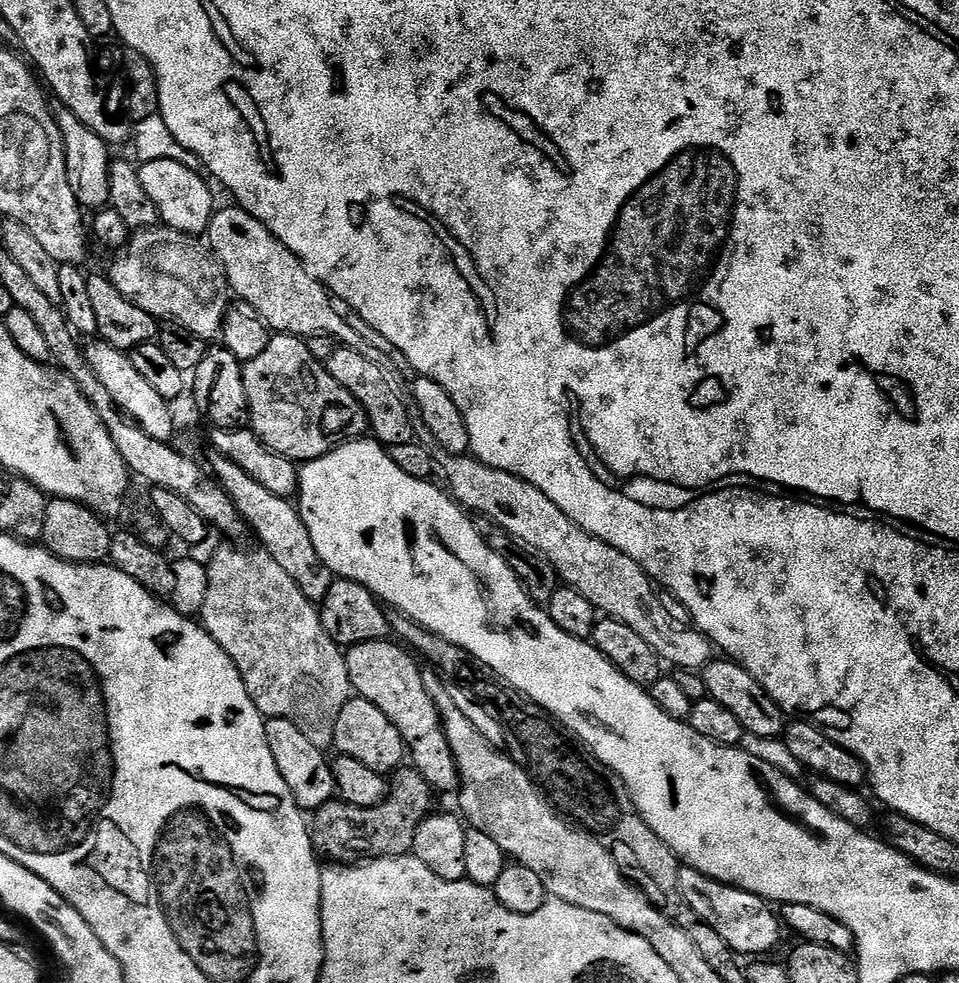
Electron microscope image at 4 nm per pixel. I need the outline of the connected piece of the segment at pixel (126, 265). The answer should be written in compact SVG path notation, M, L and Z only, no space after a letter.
M167 226L145 228L137 231L127 241L128 256L120 256L112 264L110 279L112 285L122 293L134 306L142 306L146 314L155 316L160 322L175 322L186 326L203 340L215 341L221 335L224 327L224 314L230 303L228 279L224 276L224 267L210 251L209 245L203 239L187 236Z

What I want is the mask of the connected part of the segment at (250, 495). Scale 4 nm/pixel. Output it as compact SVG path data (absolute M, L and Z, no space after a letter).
M219 454L213 457L211 475L234 502L239 519L245 520L256 531L256 536L260 539L259 547L268 552L270 558L274 558L274 562L278 562L278 566L282 566L282 570L290 574L290 578L294 578L298 590L302 590L308 600L319 606L326 598L326 590L330 590L334 577L331 570L318 558L318 550L314 550L310 530L306 530L302 522L299 507L292 500L283 500L278 498L278 494L270 494L266 486L254 482L254 478L250 478L250 474L246 474L246 470L242 470L240 466L234 466L230 458Z

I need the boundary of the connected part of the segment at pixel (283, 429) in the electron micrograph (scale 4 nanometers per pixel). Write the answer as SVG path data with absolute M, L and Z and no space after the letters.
M273 335L272 340L258 354L258 358L243 365L244 385L248 399L248 419L256 437L267 448L282 454L293 462L307 462L322 458L327 452L347 444L349 440L361 439L369 431L368 419L362 406L334 378L330 378L327 367L310 354L307 343L299 336Z

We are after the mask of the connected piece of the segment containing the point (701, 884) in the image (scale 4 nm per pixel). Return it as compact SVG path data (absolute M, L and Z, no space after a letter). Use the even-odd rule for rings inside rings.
M684 866L678 874L678 886L682 898L718 934L722 934L722 942L726 942L733 952L741 957L760 958L775 946L782 933L782 920L776 916L773 905L761 896L750 894L741 888L729 884L719 884L714 878L702 874L698 870ZM744 955L744 956L743 956Z

